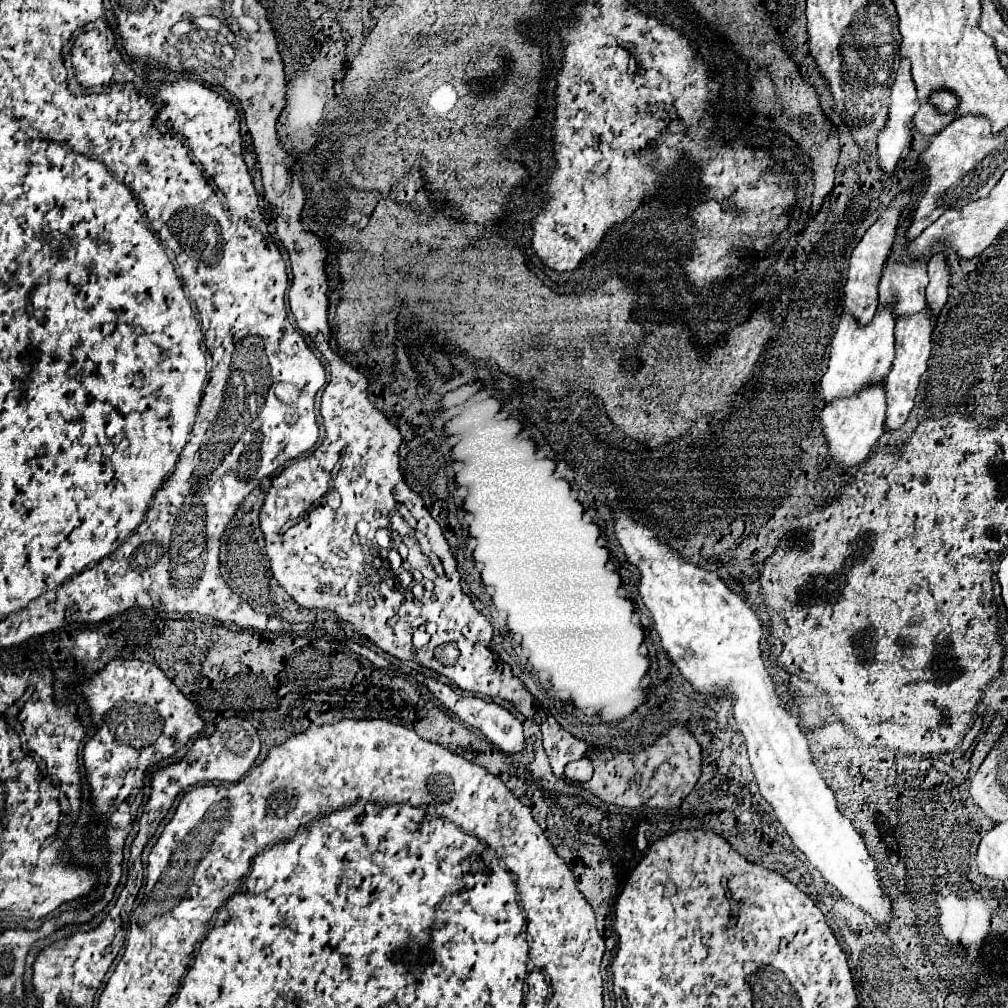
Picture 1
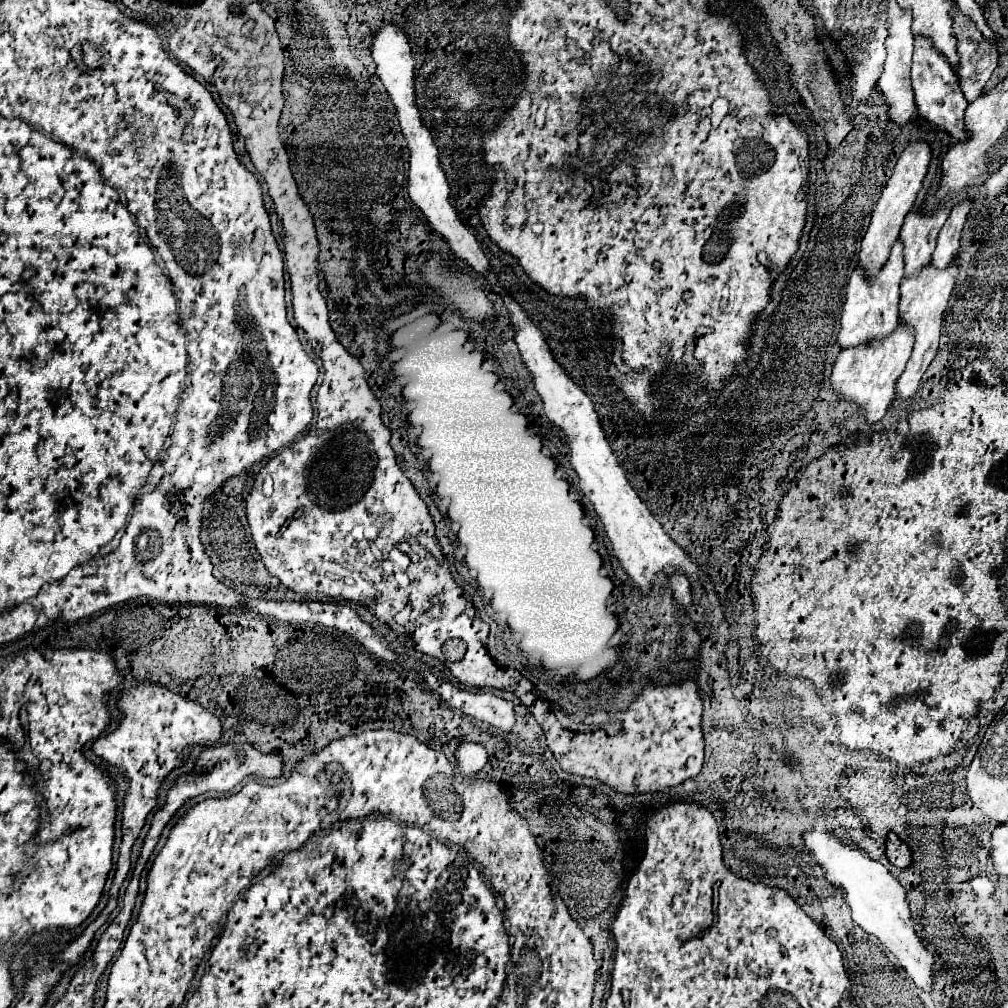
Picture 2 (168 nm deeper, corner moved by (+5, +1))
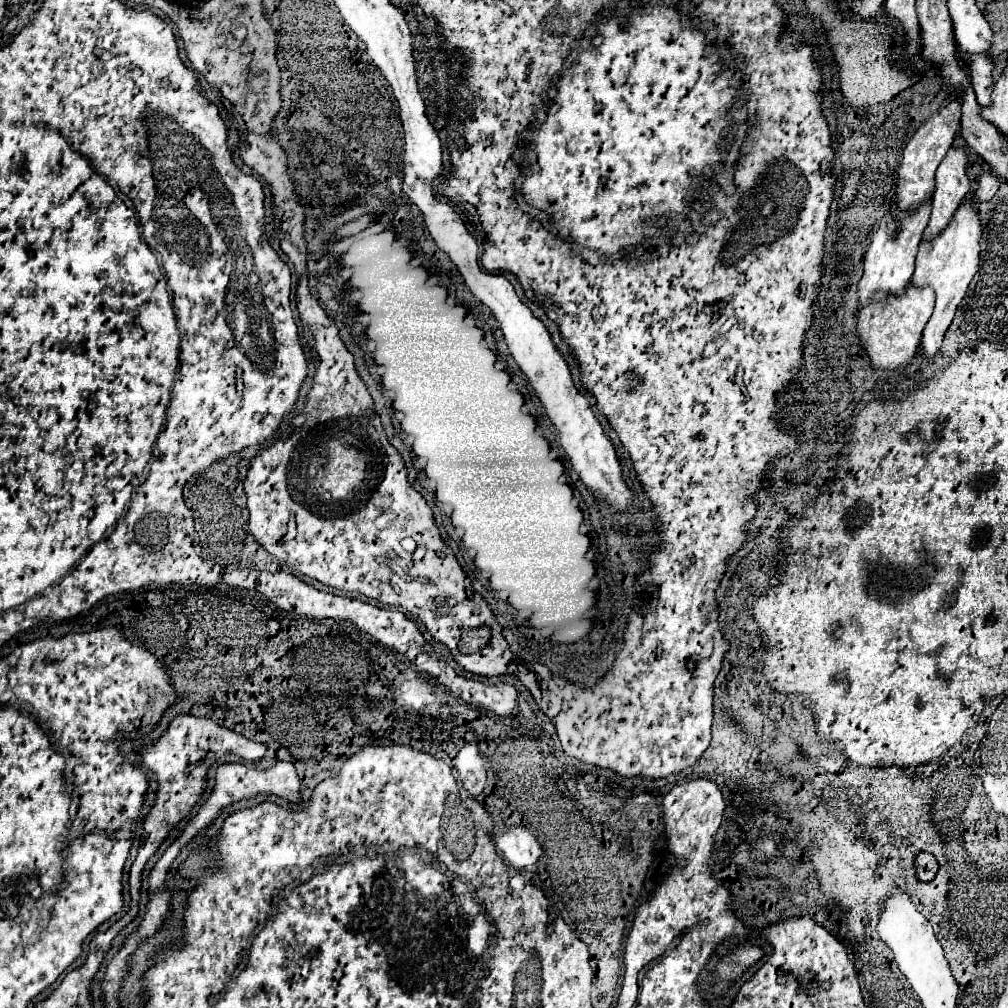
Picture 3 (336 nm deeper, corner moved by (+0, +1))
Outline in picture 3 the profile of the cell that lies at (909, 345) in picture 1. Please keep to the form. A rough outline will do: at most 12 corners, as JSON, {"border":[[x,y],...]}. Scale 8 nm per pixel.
{"border":[[965,198],[919,244],[917,286],[935,290],[921,348],[933,358],[979,270],[981,218]]}

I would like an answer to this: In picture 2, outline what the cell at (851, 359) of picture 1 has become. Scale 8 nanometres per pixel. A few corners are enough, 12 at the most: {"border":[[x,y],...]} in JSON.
{"border":[[902,244],[880,274],[854,272],[840,348],[882,340],[898,326]]}

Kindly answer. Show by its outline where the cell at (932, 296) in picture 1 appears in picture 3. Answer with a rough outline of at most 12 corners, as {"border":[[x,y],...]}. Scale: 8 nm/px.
{"border":[[985,170],[977,190],[971,194],[975,202],[991,200],[1003,178],[993,170]]}

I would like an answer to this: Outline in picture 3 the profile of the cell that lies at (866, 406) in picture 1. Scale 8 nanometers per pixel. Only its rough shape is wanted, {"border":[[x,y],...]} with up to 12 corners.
{"border":[[933,288],[861,308],[871,366],[899,370],[933,314]]}

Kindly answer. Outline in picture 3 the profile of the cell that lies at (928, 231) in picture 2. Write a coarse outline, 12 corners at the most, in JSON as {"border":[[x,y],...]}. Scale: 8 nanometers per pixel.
{"border":[[951,146],[935,174],[931,220],[935,238],[969,192],[967,154]]}

